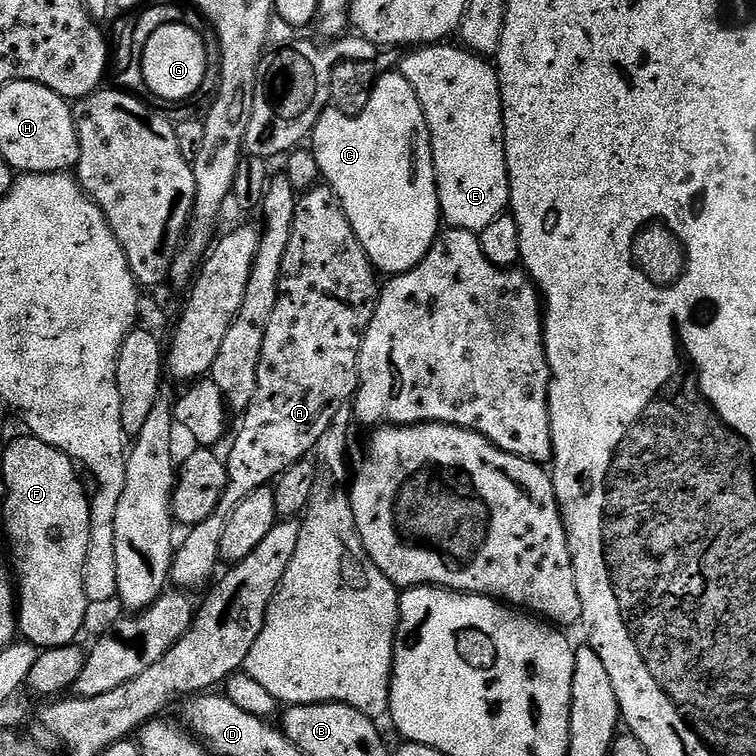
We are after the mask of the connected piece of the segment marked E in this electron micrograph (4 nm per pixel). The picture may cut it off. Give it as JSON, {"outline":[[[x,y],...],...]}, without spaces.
{"outline":[[[441,42],[435,46],[420,46],[398,65],[400,75],[414,86],[422,114],[428,123],[428,133],[432,139],[432,157],[436,189],[443,223],[449,228],[461,228],[479,233],[494,222],[494,218],[509,211],[510,182],[506,166],[506,146],[504,145],[504,111],[500,97],[500,83],[496,69],[483,56],[468,51],[463,46],[451,48],[451,43]]]}

